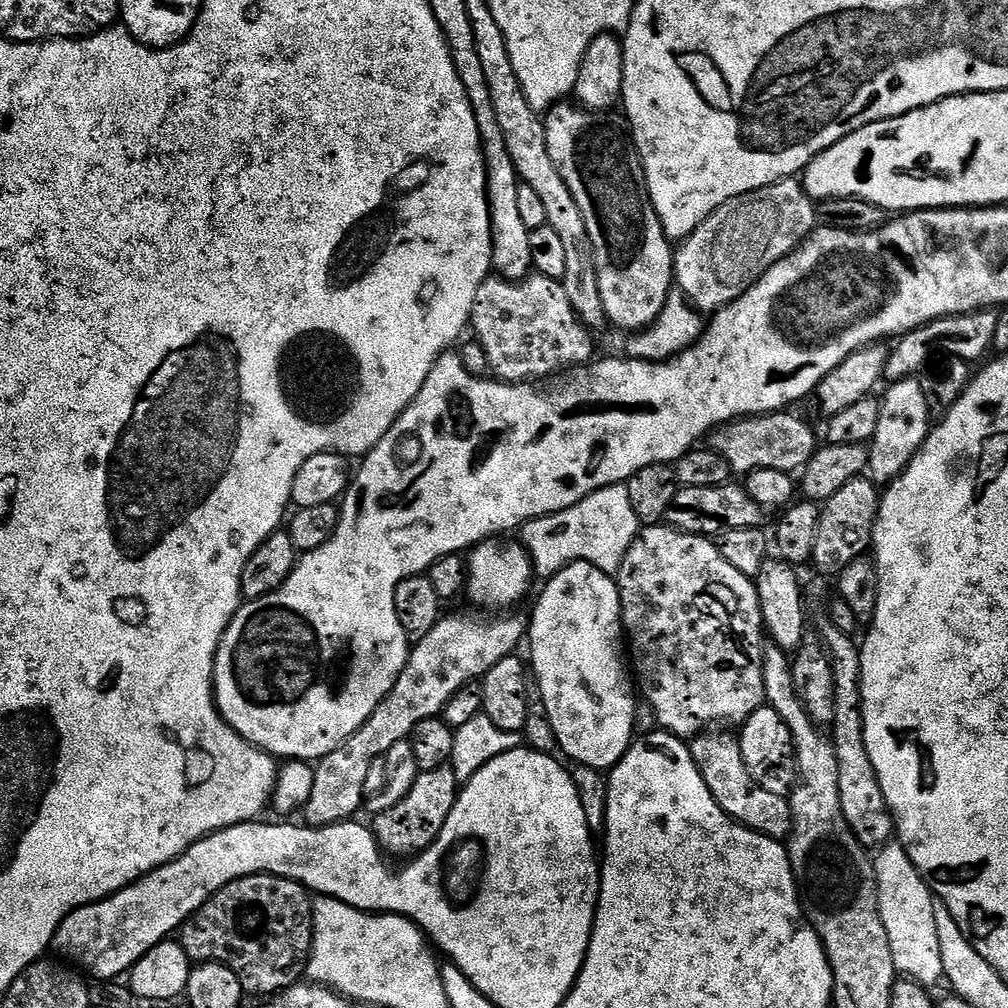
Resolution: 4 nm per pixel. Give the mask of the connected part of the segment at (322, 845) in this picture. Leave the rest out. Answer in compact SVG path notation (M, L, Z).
M257 818L255 820L247 820L244 824L235 824L229 828L223 828L221 832L211 832L209 836L204 837L204 839L199 840L196 844L191 844L186 851L183 852L176 859L172 860L168 864L162 865L160 868L155 868L153 872L149 872L147 876L142 876L140 879L135 880L132 884L128 885L127 888L124 888L120 892L116 892L112 896L107 896L105 900L98 900L94 904L83 904L80 908L76 908L69 916L66 917L64 921L60 924L60 929L56 931L56 938L54 941L55 947L60 947L60 952L65 956L63 959L65 961L71 962L77 969L83 970L89 977L97 976L98 979L104 980L103 982L112 982L117 978L120 978L120 975L131 973L132 968L137 962L144 957L146 953L151 950L154 946L165 943L169 939L168 936L171 934L175 928L180 928L184 923L191 921L193 919L194 913L198 911L200 907L204 905L208 900L212 898L212 895L216 892L220 892L228 884L233 884L236 880L241 880L247 876L258 876L261 874L267 874L270 876L285 876L287 880L296 880L298 883L304 885L308 888L309 891L316 893L317 895L329 898L340 900L343 904L349 905L354 909L360 911L369 911L373 914L391 914L391 915L401 915L407 916L410 920L424 934L431 940L431 943L438 947L442 939L449 934L458 934L460 930L456 928L454 922L454 917L452 912L449 912L448 907L445 907L447 897L445 893L442 893L442 890L439 884L432 880L436 872L441 868L442 863L445 863L445 860L448 858L444 853L445 847L449 845L451 838L447 836L446 832L439 832L438 838L434 843L430 845L427 850L421 853L417 853L410 861L407 861L407 864L402 871L398 874L390 872L384 859L385 855L379 845L379 841L376 839L375 833L368 827L368 829L358 823L358 820L351 821L340 821L337 824L321 825L321 826L307 826L308 828L303 828L300 824L263 824L263 819Z

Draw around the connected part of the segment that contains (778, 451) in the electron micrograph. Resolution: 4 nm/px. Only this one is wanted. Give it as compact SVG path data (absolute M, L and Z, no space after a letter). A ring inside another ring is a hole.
M781 410L770 412L763 416L750 416L741 418L727 426L721 426L711 433L710 444L713 449L724 444L728 448L728 433L732 432L732 463L731 471L755 473L761 468L773 468L779 472L789 474L803 469L804 465L812 459L813 452L817 451L816 436L808 429L804 420L791 416L791 411Z

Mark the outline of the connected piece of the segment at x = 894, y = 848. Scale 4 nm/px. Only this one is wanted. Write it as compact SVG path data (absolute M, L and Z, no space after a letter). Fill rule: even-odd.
M889 842L875 853L876 874L874 881L880 899L880 914L890 938L894 954L894 966L901 977L915 980L925 986L933 986L945 979L942 950L938 942L938 926L934 920L937 901L923 872L908 857L904 845Z

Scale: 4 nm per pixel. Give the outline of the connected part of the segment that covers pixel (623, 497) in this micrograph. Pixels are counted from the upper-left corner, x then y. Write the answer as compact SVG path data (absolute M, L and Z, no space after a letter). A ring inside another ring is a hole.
M611 484L592 492L566 510L528 521L522 528L522 540L539 577L551 578L566 565L579 560L585 560L603 572L616 574L641 527L642 521L636 515L631 491L624 484Z

